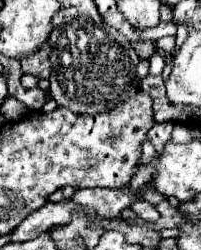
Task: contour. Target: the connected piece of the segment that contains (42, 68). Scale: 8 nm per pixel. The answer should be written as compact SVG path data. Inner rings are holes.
M49 43L43 45L43 49L27 55L27 59L23 59L21 69L25 75L33 75L39 79L47 79L51 73L51 63L49 63Z

